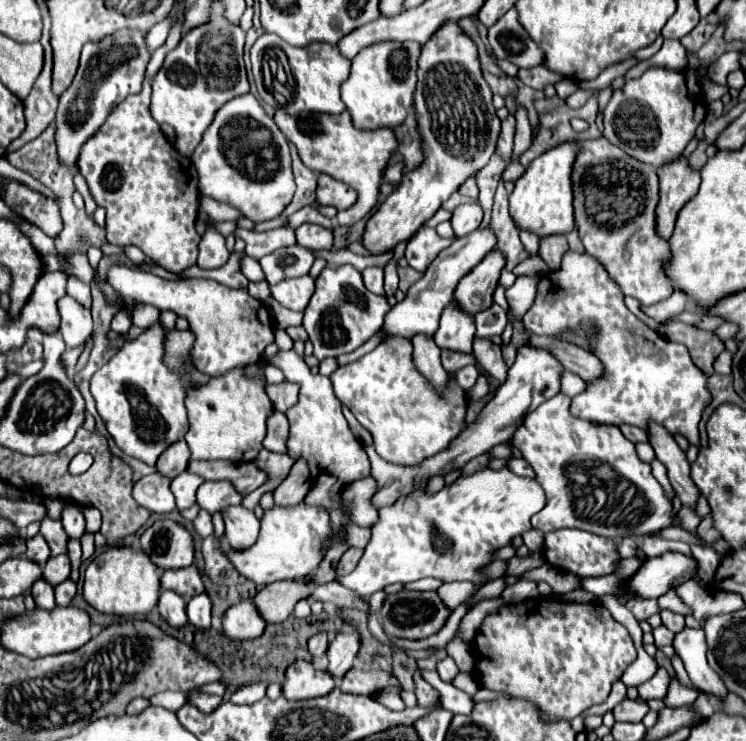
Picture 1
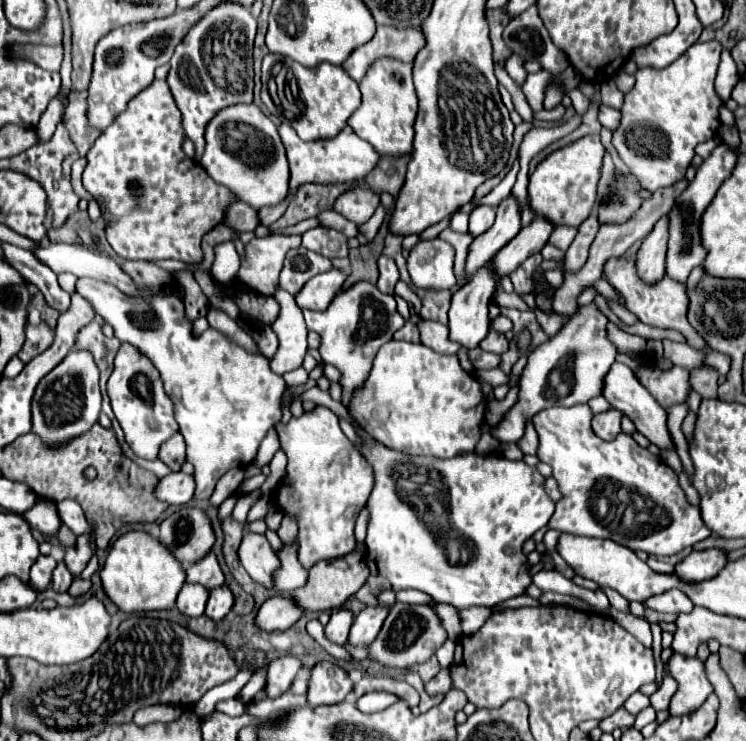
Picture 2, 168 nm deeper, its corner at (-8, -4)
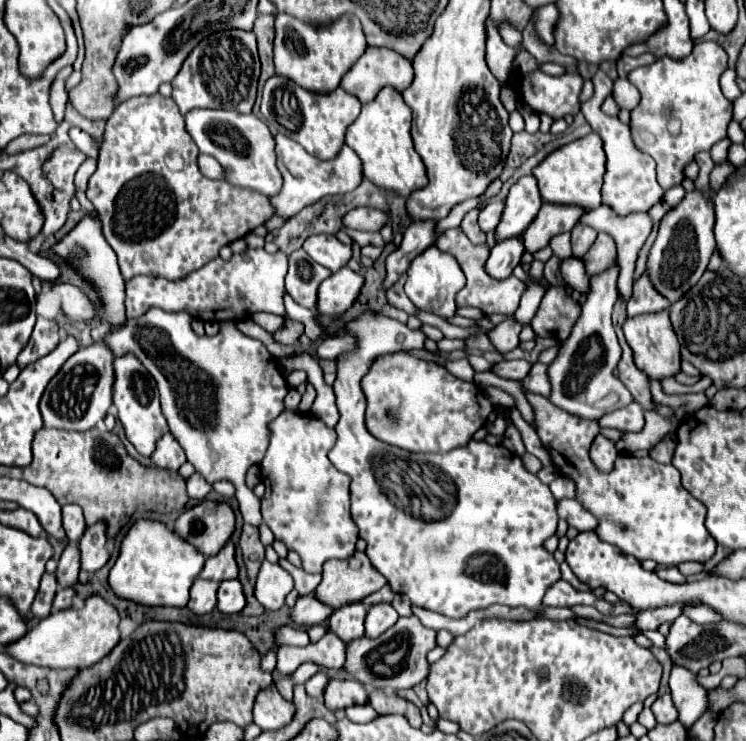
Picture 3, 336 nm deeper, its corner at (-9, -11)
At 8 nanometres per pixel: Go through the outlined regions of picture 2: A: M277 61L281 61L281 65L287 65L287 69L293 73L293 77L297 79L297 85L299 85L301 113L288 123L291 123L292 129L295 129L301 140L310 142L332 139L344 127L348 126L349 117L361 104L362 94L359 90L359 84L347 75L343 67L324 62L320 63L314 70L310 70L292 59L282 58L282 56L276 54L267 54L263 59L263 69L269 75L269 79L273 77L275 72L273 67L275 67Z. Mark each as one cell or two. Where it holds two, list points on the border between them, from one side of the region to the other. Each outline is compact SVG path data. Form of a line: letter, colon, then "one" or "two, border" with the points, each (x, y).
A: one

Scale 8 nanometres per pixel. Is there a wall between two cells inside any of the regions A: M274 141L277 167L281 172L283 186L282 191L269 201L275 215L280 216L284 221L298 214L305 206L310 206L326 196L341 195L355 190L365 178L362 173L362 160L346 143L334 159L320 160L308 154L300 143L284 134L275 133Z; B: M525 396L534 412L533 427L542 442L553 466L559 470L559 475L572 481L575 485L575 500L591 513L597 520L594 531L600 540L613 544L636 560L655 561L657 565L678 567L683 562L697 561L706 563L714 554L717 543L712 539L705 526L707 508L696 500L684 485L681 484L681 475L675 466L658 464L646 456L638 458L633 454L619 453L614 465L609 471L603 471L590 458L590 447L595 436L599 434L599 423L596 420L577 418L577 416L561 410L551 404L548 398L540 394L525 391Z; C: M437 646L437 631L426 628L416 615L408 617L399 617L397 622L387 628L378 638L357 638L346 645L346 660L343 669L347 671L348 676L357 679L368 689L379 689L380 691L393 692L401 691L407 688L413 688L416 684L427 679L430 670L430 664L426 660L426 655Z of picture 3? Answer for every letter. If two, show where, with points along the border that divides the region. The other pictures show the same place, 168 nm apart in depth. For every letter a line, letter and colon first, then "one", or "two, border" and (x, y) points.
A: one
B: one
C: one

